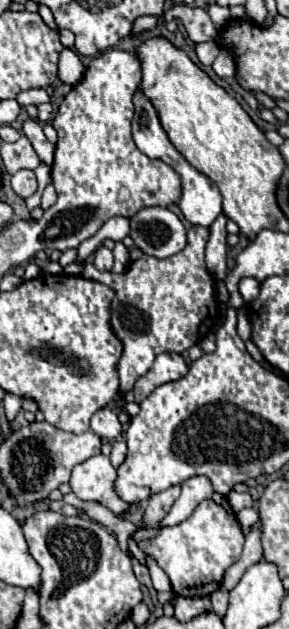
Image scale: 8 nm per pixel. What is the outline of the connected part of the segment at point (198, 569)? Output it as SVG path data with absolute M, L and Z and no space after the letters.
M214 495L202 501L184 523L176 527L164 527L158 537L148 543L148 553L166 571L176 595L208 597L222 585L226 569L240 559L242 547L244 533L240 523L236 523L234 511L226 505L224 497Z

